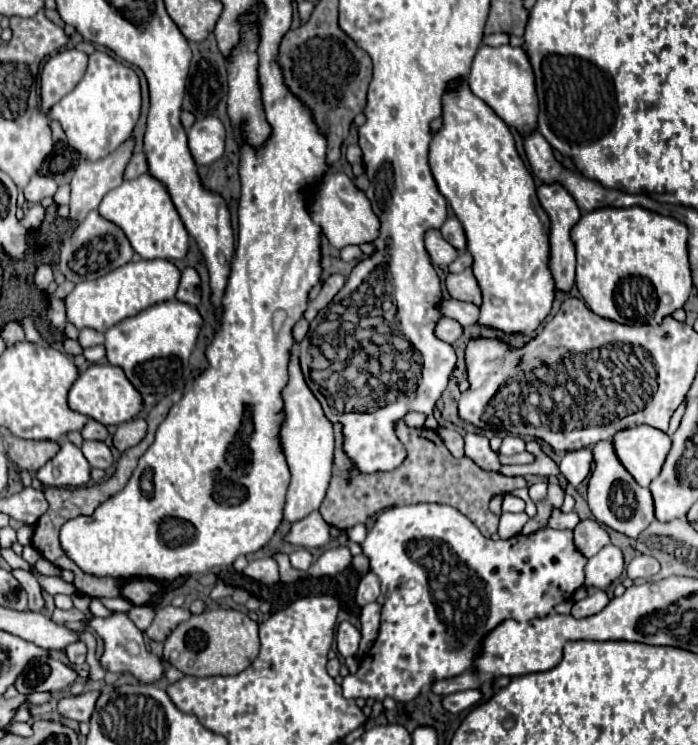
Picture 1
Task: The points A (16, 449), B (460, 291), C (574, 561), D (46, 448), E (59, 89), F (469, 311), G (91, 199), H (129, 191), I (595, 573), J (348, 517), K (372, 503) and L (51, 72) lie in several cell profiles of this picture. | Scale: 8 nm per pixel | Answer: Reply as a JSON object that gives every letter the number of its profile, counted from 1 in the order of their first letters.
{"A":1,"B":2,"C":3,"D":1,"E":4,"F":5,"G":6,"H":7,"I":8,"J":9,"K":9,"L":4}

